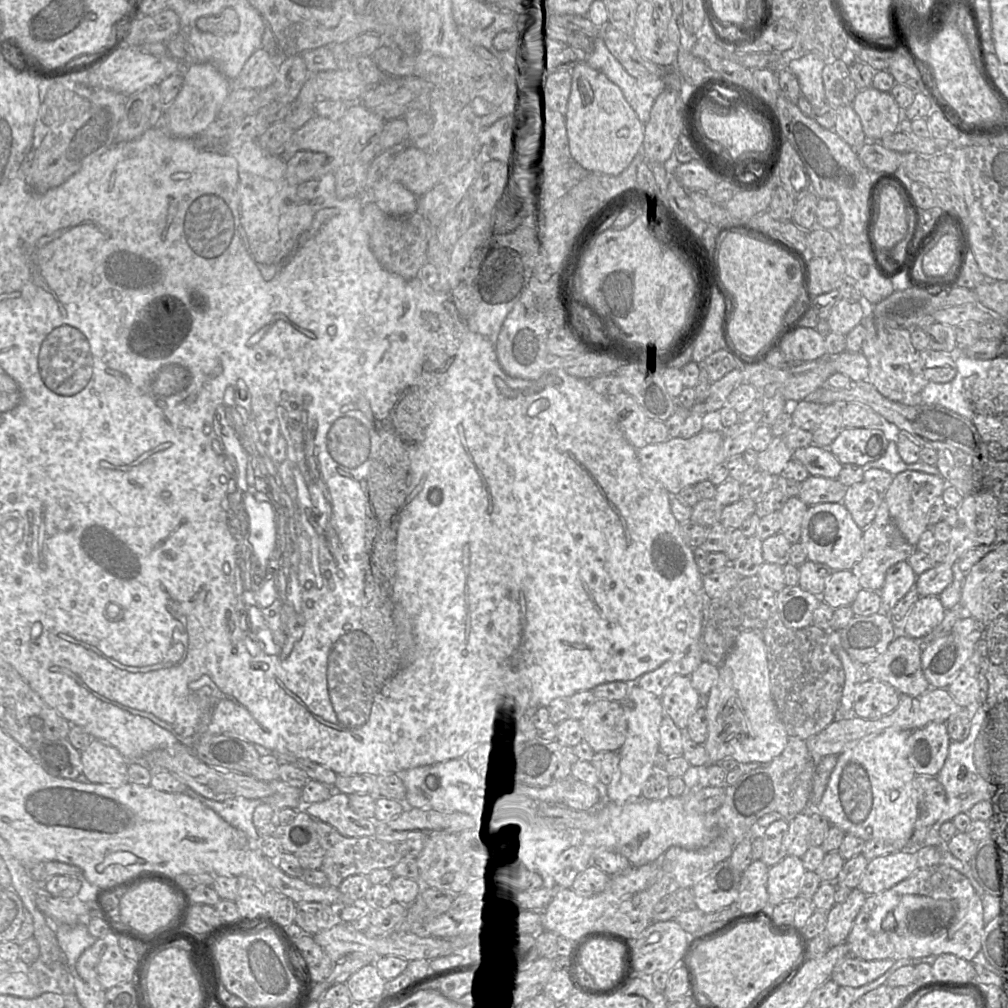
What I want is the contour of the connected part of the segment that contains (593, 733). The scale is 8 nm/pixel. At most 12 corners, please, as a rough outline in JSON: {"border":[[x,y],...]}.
{"border":[[597,699],[580,720],[595,753],[627,737],[621,702]]}

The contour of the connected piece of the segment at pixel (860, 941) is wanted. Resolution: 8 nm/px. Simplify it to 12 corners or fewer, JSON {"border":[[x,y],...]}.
{"border":[[948,866],[867,896],[866,961],[981,950],[981,897]]}

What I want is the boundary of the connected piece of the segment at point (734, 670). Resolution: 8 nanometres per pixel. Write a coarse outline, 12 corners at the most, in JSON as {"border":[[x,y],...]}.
{"border":[[748,630],[702,699],[708,762],[768,764],[790,737]]}

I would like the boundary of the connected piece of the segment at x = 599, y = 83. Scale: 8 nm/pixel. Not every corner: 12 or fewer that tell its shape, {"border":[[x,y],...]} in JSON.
{"border":[[573,65],[564,116],[571,157],[619,175],[644,124],[621,89]]}

